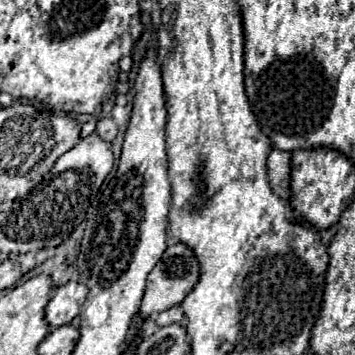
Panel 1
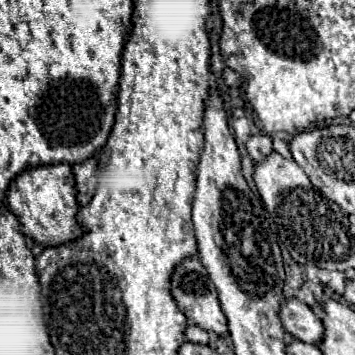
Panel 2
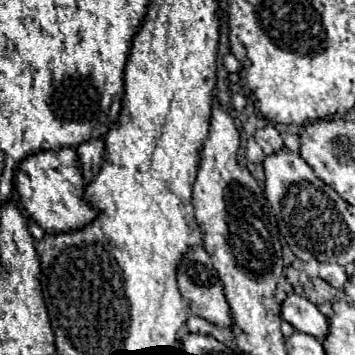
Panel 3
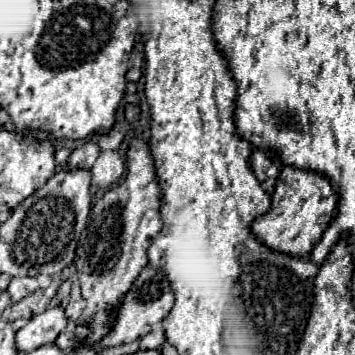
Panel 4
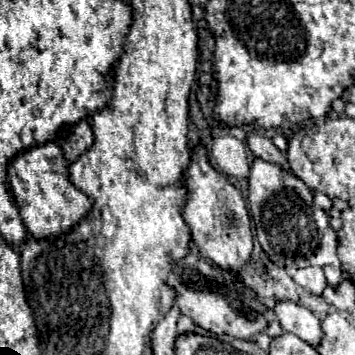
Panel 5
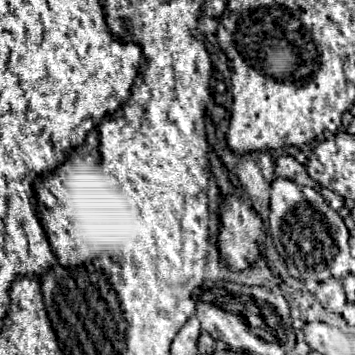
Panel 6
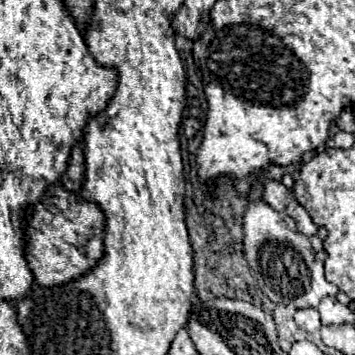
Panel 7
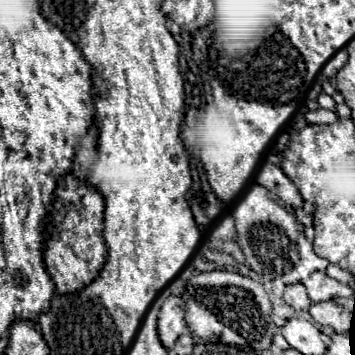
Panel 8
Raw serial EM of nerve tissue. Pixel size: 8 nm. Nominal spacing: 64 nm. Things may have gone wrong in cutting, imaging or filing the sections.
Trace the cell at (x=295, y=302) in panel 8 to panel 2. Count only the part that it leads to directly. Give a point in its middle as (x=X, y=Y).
(x=332, y=280)

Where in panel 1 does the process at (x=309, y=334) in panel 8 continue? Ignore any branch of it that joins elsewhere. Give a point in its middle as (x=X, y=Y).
(x=65, y=302)

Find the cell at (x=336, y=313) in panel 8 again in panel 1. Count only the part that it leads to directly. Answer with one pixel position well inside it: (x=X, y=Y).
(x=7, y=274)

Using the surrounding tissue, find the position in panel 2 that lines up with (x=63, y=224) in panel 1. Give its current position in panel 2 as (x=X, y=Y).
(x=300, y=239)

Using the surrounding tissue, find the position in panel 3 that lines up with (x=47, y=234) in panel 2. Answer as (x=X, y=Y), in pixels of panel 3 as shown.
(x=49, y=216)

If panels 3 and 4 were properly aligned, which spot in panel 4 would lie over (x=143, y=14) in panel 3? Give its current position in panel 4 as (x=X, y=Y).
(x=220, y=29)

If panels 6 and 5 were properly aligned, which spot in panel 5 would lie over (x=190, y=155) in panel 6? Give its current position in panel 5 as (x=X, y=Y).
(x=173, y=133)

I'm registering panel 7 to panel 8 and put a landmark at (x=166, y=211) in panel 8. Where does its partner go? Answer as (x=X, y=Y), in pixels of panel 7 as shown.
(x=163, y=215)

